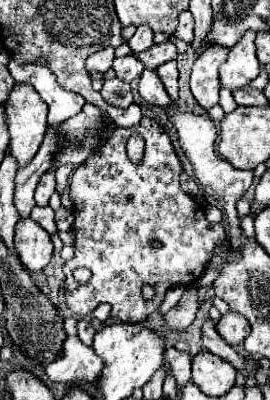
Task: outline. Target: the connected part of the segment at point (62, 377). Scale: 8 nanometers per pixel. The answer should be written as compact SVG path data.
M67 336L61 348L61 354L53 362L63 364L47 364L47 376L53 382L95 382L99 378L99 370L103 368L101 358L85 346L77 336Z

